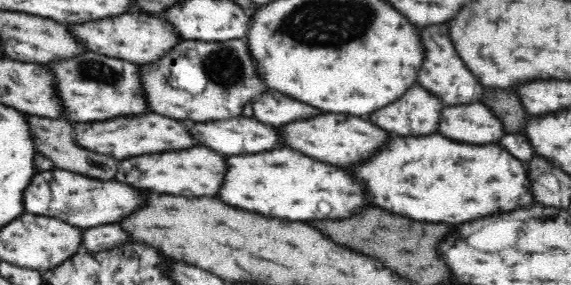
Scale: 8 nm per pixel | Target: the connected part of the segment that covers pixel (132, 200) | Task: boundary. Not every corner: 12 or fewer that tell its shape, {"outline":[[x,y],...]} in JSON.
{"outline":[[65,169],[37,173],[27,213],[83,231],[141,209],[145,189]]}

